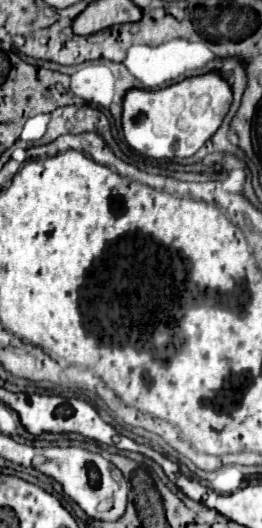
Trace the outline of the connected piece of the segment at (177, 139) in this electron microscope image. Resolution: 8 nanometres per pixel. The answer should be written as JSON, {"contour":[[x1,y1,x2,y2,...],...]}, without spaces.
{"contour":[[216,72,186,78,160,90,130,90,124,96,124,136,134,150,150,158,186,158,196,154,212,138,230,104,232,90]]}

